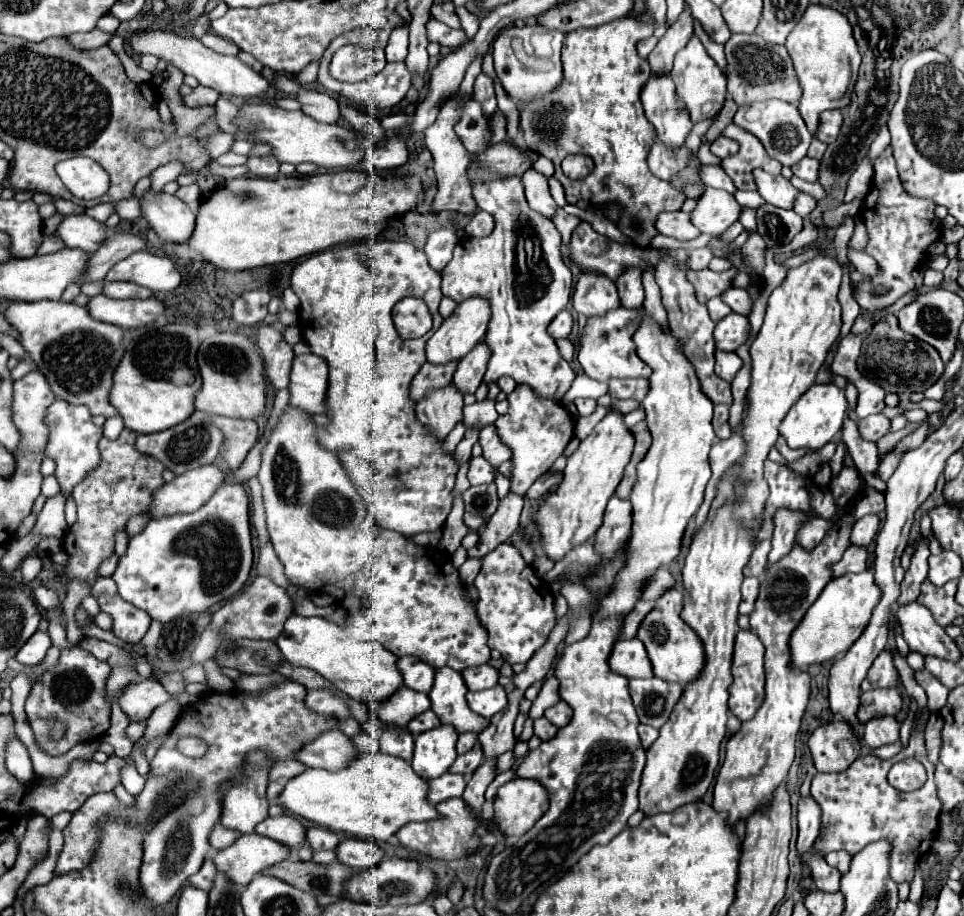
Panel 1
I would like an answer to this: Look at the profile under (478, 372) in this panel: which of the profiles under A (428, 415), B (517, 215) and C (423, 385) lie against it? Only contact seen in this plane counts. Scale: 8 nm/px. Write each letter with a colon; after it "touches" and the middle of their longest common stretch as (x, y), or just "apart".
A: touches (457, 388)
B: touches (489, 357)
C: touches (454, 372)

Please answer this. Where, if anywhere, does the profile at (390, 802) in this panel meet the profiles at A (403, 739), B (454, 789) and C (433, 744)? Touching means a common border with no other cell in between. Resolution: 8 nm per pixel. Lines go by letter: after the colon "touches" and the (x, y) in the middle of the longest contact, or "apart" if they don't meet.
A: touches (394, 756)
B: touches (426, 795)
C: touches (416, 772)

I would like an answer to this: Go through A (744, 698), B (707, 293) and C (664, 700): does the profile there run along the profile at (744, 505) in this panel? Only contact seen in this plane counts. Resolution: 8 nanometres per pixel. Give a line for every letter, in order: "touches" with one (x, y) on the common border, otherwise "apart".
A: touches (730, 672)
B: apart
C: touches (673, 709)

